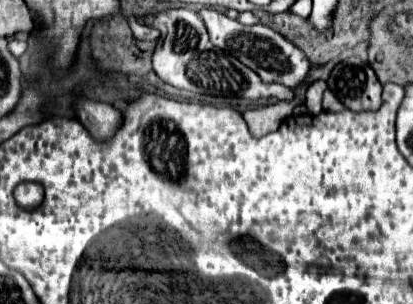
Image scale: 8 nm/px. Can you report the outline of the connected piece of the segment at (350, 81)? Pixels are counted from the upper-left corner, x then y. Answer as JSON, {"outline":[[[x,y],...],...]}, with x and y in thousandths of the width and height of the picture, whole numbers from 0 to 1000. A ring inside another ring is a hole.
{"outline":[[[840,188],[816,207],[792,280],[850,365],[908,365],[923,352],[923,273],[908,234],[869,188]]]}

